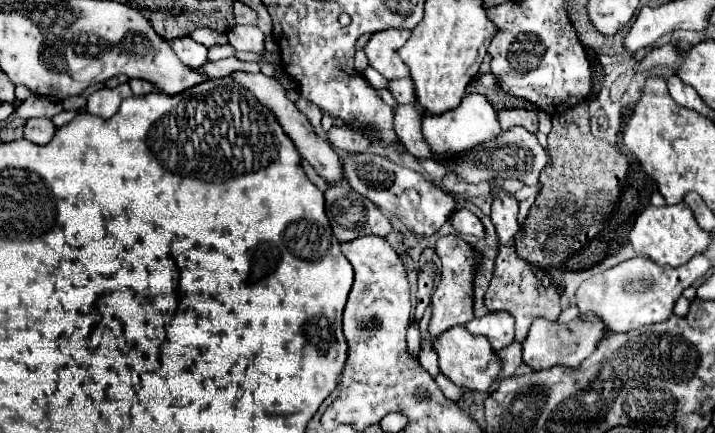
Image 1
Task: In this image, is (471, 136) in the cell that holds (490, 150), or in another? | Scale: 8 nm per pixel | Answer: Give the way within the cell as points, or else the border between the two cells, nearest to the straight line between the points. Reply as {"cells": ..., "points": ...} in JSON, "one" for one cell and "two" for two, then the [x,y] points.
{"cells":"two","points":[[443,163],[444,160],[451,160],[465,153],[473,152],[473,149],[481,146],[485,141],[499,137],[502,131]]}

